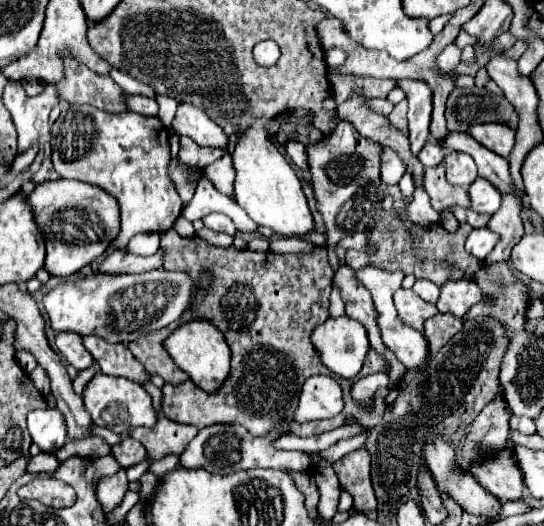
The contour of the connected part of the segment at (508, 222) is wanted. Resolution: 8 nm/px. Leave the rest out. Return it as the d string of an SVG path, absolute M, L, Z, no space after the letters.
M514 194L502 196L500 210L488 222L488 228L500 236L500 242L486 256L484 262L508 262L510 260L510 250L524 234L520 212L522 212L520 200Z

